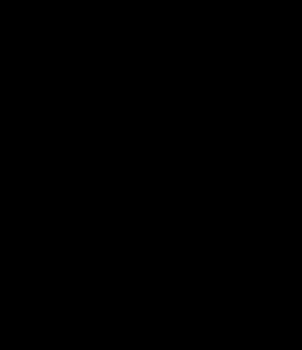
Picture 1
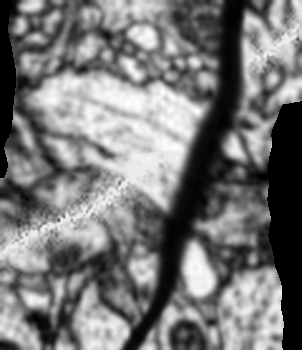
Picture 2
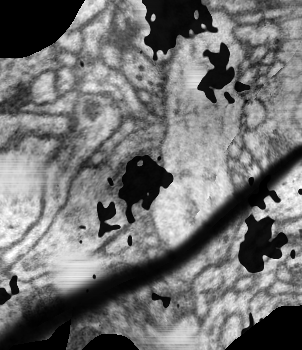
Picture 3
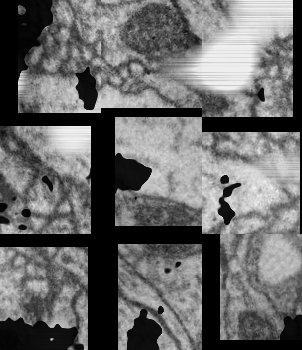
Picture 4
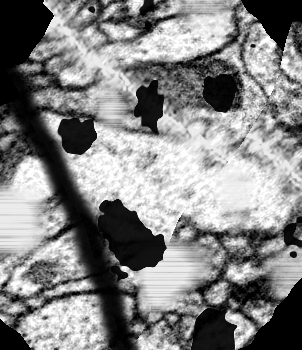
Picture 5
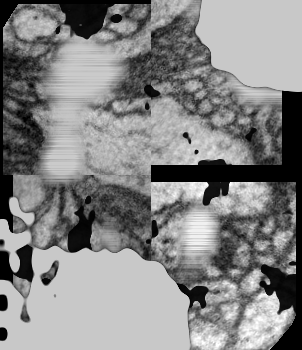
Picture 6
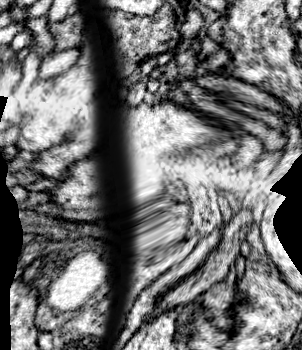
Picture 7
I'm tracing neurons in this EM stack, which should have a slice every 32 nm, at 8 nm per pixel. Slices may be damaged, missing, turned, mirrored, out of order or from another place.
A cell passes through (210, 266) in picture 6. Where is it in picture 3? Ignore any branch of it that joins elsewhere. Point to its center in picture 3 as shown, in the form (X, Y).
(110, 53)

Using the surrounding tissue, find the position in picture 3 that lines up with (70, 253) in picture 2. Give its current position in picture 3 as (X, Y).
(95, 108)

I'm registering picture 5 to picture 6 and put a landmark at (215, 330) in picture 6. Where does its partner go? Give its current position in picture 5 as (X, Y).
(170, 339)

